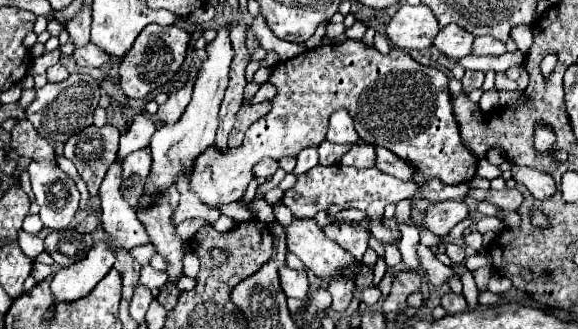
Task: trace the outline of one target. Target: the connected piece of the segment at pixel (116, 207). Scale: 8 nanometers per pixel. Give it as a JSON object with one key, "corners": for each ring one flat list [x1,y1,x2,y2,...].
{"corners":[[113,163,99,189,103,231,115,247,147,245,151,243,151,239,145,233,145,225,137,219,135,209,129,207,119,193,119,175,121,167,119,163]]}

